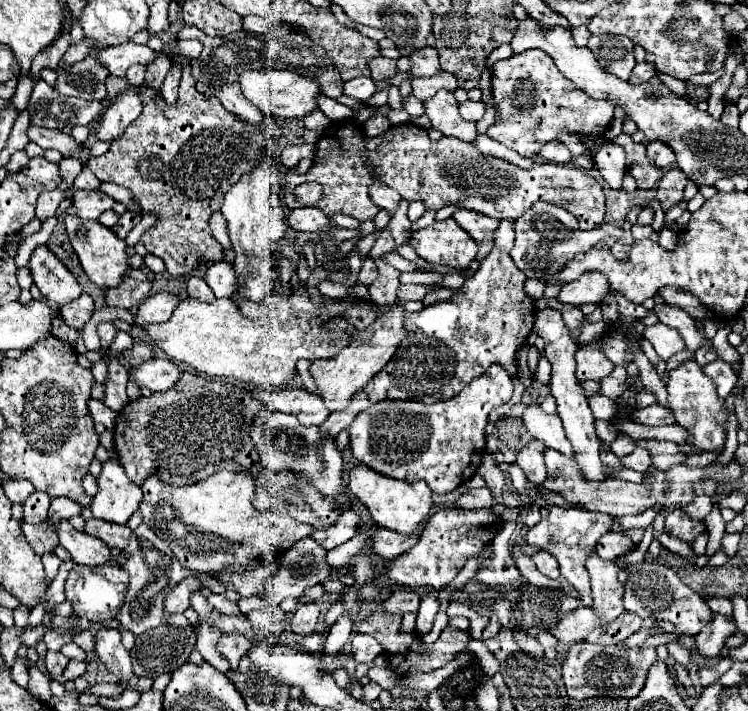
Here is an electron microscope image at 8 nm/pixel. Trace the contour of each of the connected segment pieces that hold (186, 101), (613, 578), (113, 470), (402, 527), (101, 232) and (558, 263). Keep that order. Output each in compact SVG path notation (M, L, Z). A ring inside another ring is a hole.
M184 62L182 68L182 80L180 80L180 96L178 104L168 106L164 100L154 100L154 92L146 86L142 88L142 114L126 128L124 134L120 134L110 150L102 156L96 156L86 162L88 170L100 180L100 182L112 182L118 186L128 188L134 198L138 200L142 214L154 214L158 220L152 228L148 228L142 234L142 244L146 250L154 256L160 256L166 264L166 270L172 276L190 274L198 258L208 258L212 262L224 260L224 248L212 238L208 220L214 212L220 210L224 194L230 190L230 186L250 168L256 166L256 160L260 158L260 150L266 146L266 138L250 130L242 120L232 116L216 98L204 98L196 90L196 80L192 78L190 64Z
M596 552L588 554L586 568L592 578L592 596L594 608L600 612L604 622L614 620L624 612L622 606L622 582L618 580L620 568L614 560L604 560Z
M116 458L102 464L102 472L96 482L98 492L90 504L94 518L126 524L142 502L140 486L126 476L122 464Z
M358 464L348 472L348 488L350 494L368 508L370 516L378 526L400 534L412 534L432 510L432 492L428 484L420 480L416 480L414 484L406 484L404 480L392 480L390 476L380 476L380 472L372 472L372 468L364 468L364 464Z
M66 216L64 222L66 222L70 244L74 246L84 272L94 284L98 284L100 288L114 288L126 274L139 281L148 280L142 270L130 270L128 254L126 254L126 240L118 238L118 234L112 228L100 224L98 220L82 220L78 216Z
M546 202L534 204L522 218L516 220L514 230L516 242L510 256L528 278L546 278L548 274L554 274L564 268L564 264L572 260L572 256L576 256L578 252L588 252L588 248L596 246L608 235L615 239L623 236L623 229L613 228L612 224L603 224L598 230L584 232L578 228L578 220L572 214L568 214L564 208Z

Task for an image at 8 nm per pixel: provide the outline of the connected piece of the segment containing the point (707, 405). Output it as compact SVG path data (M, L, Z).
M686 360L670 372L668 406L674 410L676 422L690 432L690 444L702 450L722 450L726 442L726 402L718 400L714 382L702 372L696 360Z

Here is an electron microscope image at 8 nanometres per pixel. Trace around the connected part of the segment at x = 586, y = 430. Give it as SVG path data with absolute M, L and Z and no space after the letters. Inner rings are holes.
M544 308L536 314L536 322L534 322L534 328L538 330L538 334L542 336L546 348L544 348L544 356L548 358L548 362L552 364L552 380L550 380L550 392L552 396L556 398L556 404L558 404L558 416L564 424L564 430L566 430L566 436L568 440L572 442L572 448L574 448L574 460L578 462L580 466L580 472L584 476L584 480L588 482L600 482L606 478L604 474L604 464L600 460L600 440L594 432L594 416L590 412L590 406L588 406L588 400L584 396L584 390L580 388L578 384L578 378L576 378L576 362L574 362L574 354L578 350L578 342L570 336L570 330L566 328L562 316L558 310L552 310L552 308Z

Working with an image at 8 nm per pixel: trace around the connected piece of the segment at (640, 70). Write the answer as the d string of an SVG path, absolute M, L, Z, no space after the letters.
M638 62L638 64L634 66L632 76L630 76L628 82L632 82L632 84L646 82L646 80L650 80L652 76L656 76L656 72L658 72L658 70L656 70L654 64L650 64L650 62Z

